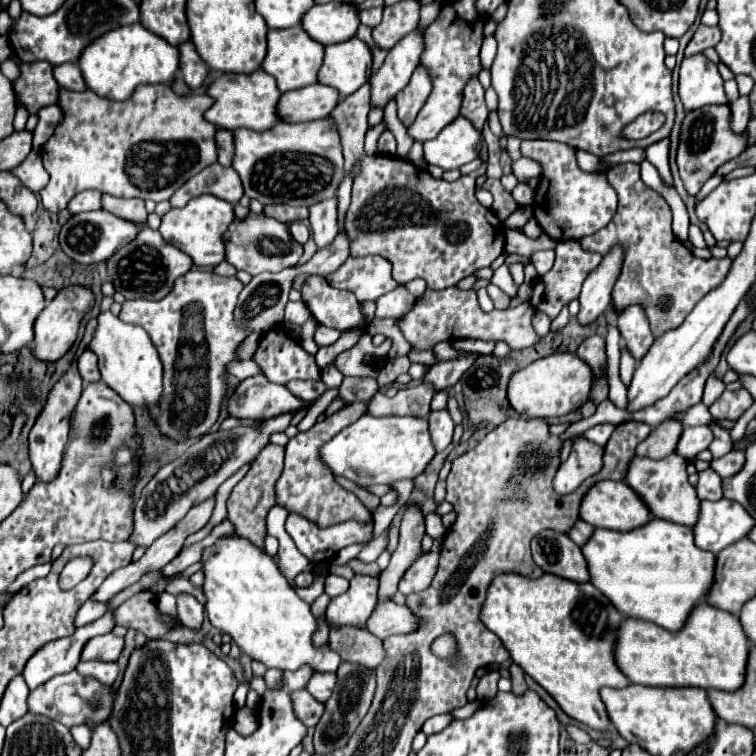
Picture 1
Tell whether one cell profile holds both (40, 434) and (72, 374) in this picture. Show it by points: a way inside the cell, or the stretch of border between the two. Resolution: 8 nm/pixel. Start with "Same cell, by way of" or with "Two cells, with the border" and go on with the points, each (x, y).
Same cell, by way of (57, 395)

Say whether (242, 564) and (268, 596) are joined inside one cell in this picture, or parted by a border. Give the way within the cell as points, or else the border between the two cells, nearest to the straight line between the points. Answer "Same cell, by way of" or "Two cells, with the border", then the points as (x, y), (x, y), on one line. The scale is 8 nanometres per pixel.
Same cell, by way of (250, 584)

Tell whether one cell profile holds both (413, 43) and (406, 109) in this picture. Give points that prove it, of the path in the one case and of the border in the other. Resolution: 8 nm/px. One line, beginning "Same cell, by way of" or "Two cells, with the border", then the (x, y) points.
Two cells, with the border (395, 100), (399, 91), (407, 87), (413, 76), (413, 71), (419, 66)

